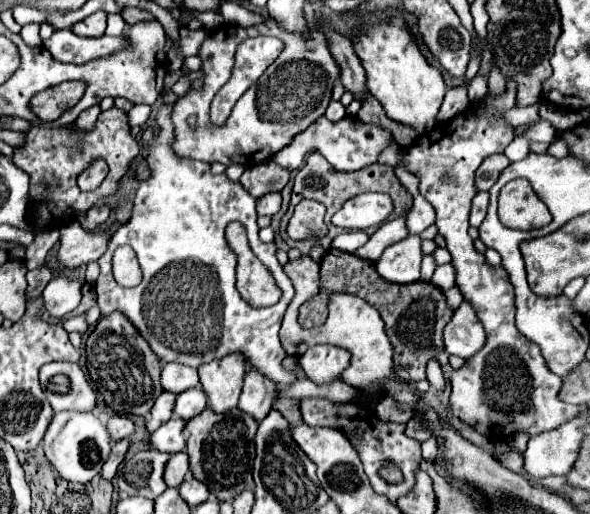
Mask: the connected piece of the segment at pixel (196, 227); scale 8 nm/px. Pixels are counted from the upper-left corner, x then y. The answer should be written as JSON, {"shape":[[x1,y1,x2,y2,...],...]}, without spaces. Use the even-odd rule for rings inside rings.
{"shape":[[163,103,157,109,157,125,161,131,149,143,147,165,151,175,143,179,137,189,129,223,111,237,107,251,99,259,101,275,95,283,99,295,97,305,103,315,115,309,123,311,147,339,151,349,167,363,177,361,199,367,241,351,251,367,259,369,275,383,289,385,295,381,295,375,281,365,287,353,277,333,295,289,283,265,277,261,277,245,259,239,255,197,251,197,239,181,227,179,225,173,213,175,209,171,211,165,205,161,175,155,171,149,174,142,171,109,173,103],[231,221,245,225,253,253,273,273,283,291,279,303,259,309,243,303,235,289,237,257,225,243,225,227],[119,245,131,245,133,251,139,253,143,281,133,289,119,287,111,273,111,257]]}

